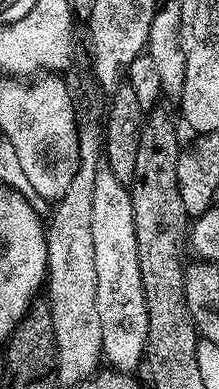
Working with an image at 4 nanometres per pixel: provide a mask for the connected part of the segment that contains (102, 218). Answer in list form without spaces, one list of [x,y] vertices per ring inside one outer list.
[[[107,166],[97,168],[94,174],[94,198],[90,210],[90,234],[94,237],[94,271],[98,277],[98,290],[94,294],[94,302],[98,310],[98,323],[102,326],[103,359],[108,360],[118,372],[131,373],[132,368],[141,367],[146,346],[146,330],[148,315],[146,314],[146,298],[142,294],[142,274],[138,270],[138,242],[134,238],[134,206],[131,191],[114,174],[110,174]]]

